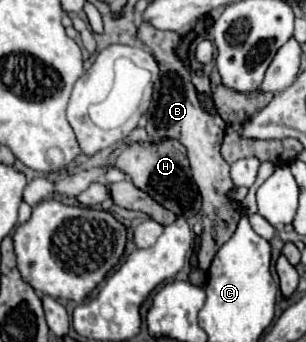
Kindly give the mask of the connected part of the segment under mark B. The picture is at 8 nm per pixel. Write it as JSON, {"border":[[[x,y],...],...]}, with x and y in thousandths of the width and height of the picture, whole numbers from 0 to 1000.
{"border":[[[467,67],[461,79],[448,79],[441,108],[493,143],[520,190],[520,237],[526,237],[520,260],[507,260],[500,272],[493,313],[480,325],[480,365],[474,365],[480,418],[513,418],[526,406],[572,406],[611,436],[631,529],[644,535],[650,564],[663,576],[663,687],[657,687],[657,728],[650,728],[650,781],[676,792],[716,716],[729,716],[729,705],[742,705],[768,681],[768,658],[794,629],[788,599],[755,594],[755,582],[742,576],[748,553],[761,553],[768,541],[755,541],[748,477],[729,471],[716,447],[716,418],[735,401],[742,365],[716,336],[683,336],[663,325],[644,289],[644,266],[624,249],[618,208],[605,202],[592,173],[572,161],[572,137],[592,114],[585,96],[493,85],[493,73]]]}

